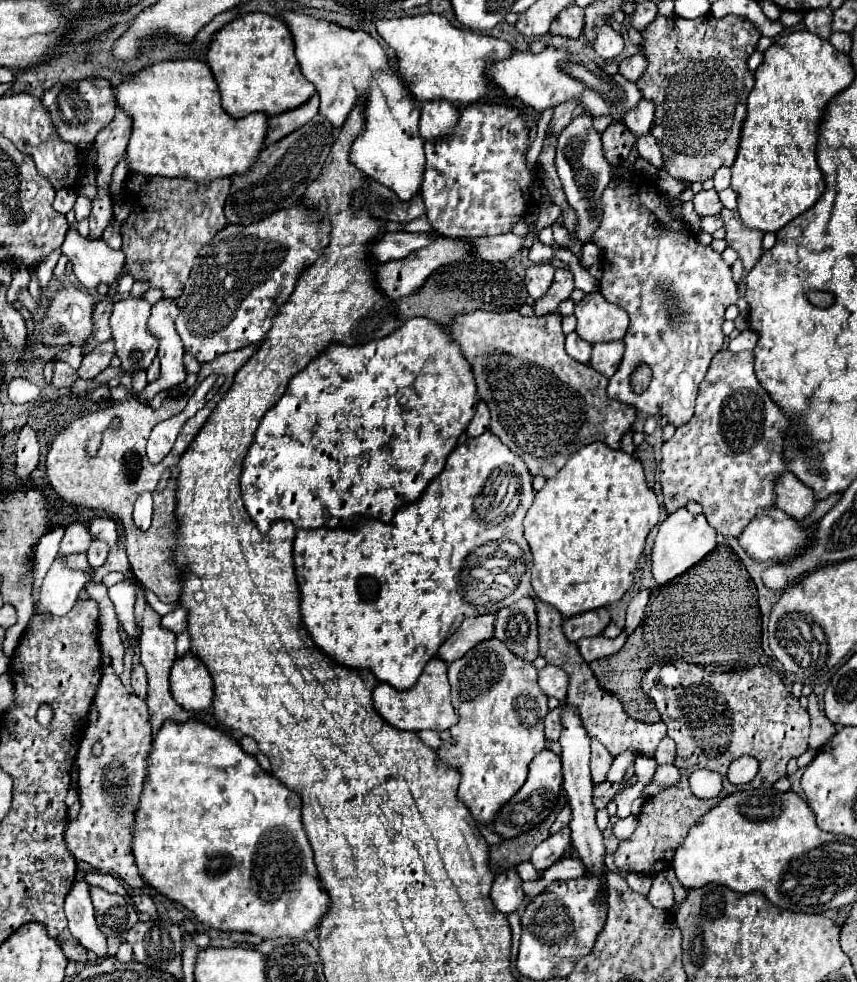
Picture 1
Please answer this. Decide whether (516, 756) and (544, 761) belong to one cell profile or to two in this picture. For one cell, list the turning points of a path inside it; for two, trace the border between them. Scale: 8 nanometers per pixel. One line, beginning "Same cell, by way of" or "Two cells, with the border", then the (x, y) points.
Two cells, with the border (491, 827), (495, 823), (496, 817), (500, 815), (503, 806), (521, 790), (523, 784), (527, 781), (531, 760), (548, 746)

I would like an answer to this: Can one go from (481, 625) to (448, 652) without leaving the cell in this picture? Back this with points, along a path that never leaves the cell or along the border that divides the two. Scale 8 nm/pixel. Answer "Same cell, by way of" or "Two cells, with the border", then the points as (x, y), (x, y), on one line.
Same cell, by way of (464, 639)

